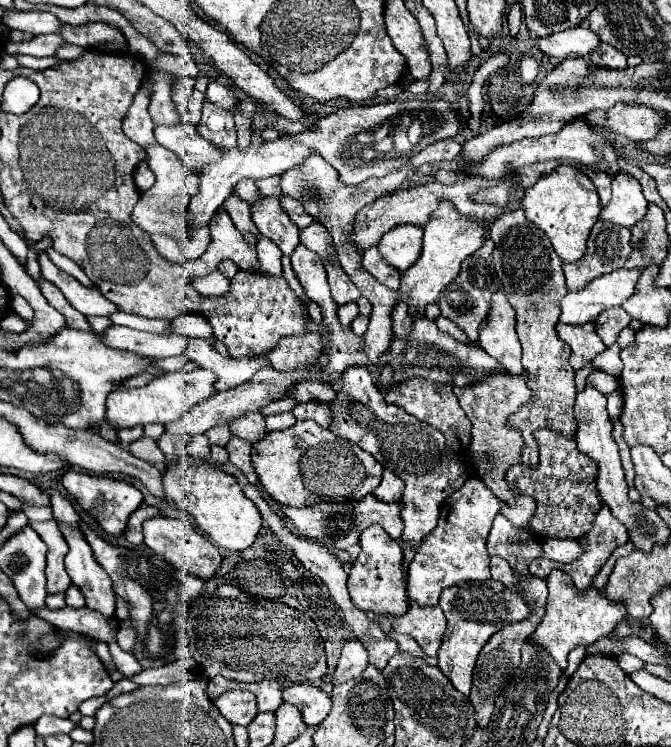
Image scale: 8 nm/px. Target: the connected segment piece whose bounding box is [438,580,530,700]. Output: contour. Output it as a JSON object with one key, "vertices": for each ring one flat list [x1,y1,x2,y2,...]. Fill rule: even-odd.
{"vertices":[[496,580,454,584,440,594,440,608,444,610,448,628,444,632,442,646,438,650,438,668,454,684,454,688,462,692,468,700,470,688,472,688,472,670,484,642,494,632,498,632,504,624,526,618,530,614,530,608,526,608,526,602,522,600,522,596,506,590]]}

